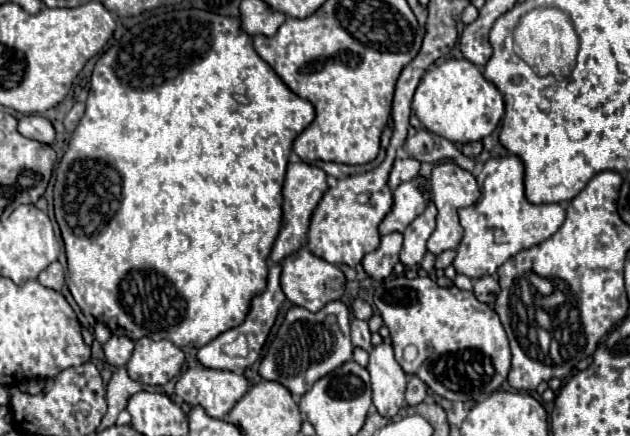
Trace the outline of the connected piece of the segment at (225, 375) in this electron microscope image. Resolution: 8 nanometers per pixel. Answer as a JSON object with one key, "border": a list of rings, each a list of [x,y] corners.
{"border":[[[205,366],[187,368],[175,384],[175,394],[189,406],[201,406],[213,418],[223,418],[247,392],[249,382],[243,374],[213,370]]]}

